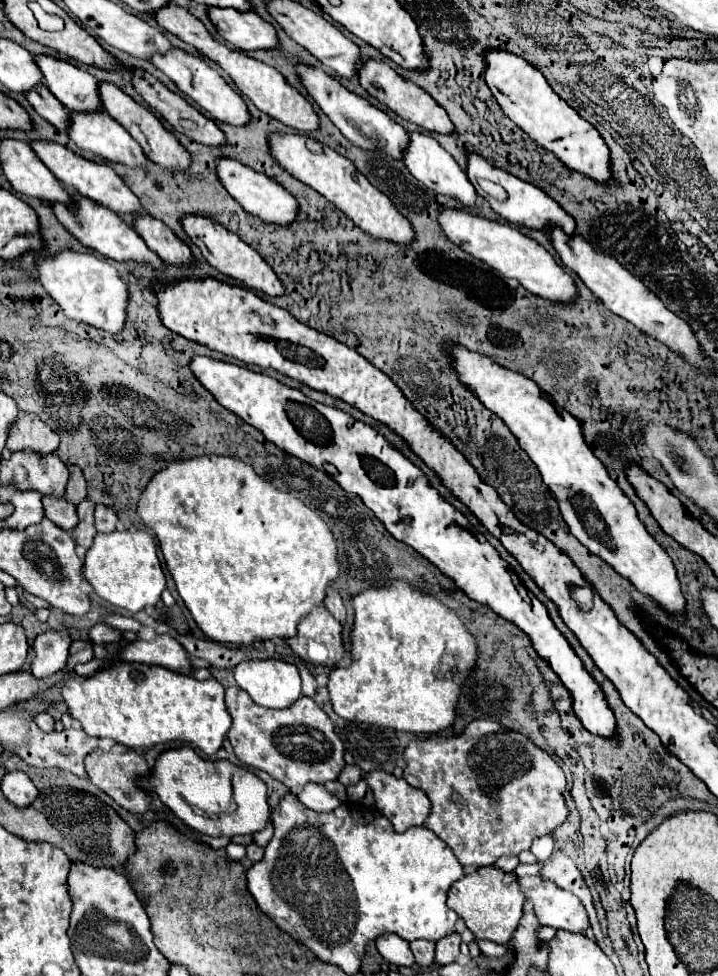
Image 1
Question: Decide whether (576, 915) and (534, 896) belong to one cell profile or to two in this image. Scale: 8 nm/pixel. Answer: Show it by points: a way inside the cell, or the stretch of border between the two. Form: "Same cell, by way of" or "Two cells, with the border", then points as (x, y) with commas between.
Same cell, by way of (558, 913)

